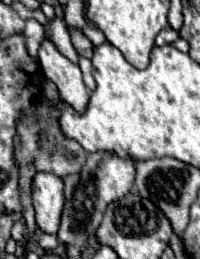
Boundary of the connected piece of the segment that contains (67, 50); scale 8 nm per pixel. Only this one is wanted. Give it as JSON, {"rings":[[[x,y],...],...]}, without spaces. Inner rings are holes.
{"rings":[[[53,18],[53,22],[49,22],[45,26],[45,38],[49,38],[65,58],[77,60],[77,52],[73,48],[73,42],[71,42],[71,36],[69,36],[69,30],[67,30],[67,24],[61,18]]]}

